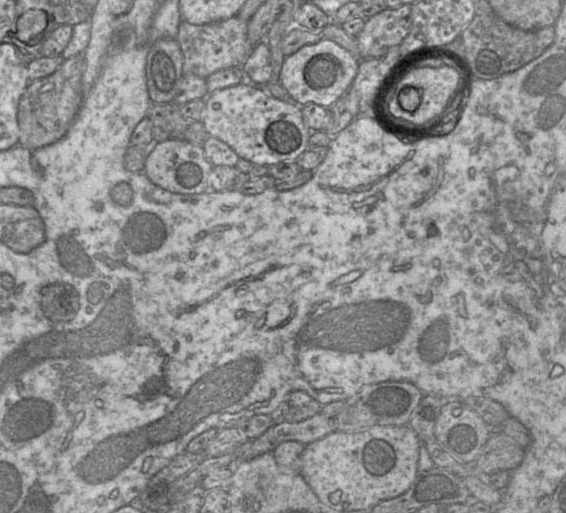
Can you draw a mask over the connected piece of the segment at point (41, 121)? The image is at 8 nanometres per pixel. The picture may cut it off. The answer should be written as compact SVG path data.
M83 53L64 59L52 74L31 81L18 103L19 145L35 150L63 138L76 117L83 100Z

